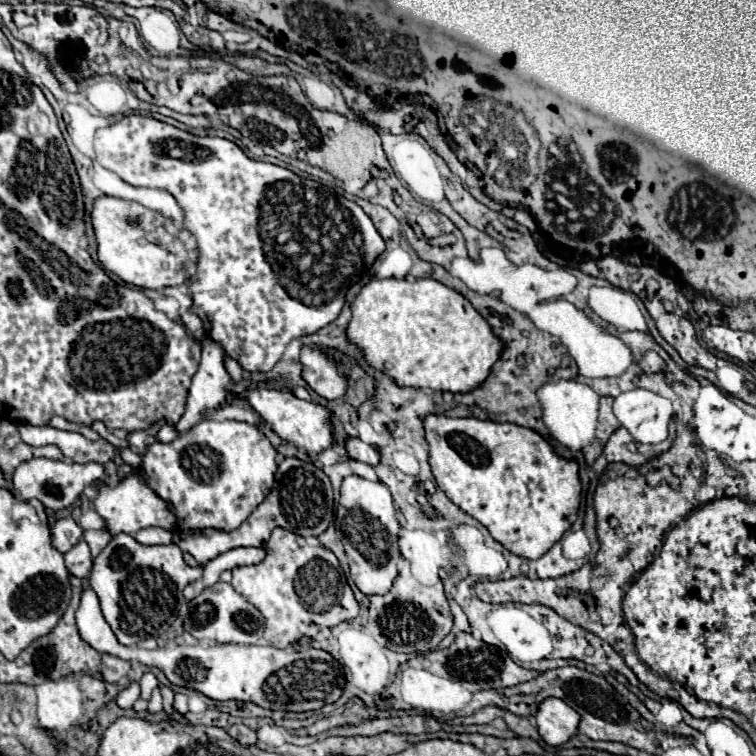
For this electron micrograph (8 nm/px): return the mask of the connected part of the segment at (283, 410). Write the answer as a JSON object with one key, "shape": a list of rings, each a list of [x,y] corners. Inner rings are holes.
{"shape":[[[256,387],[242,391],[236,395],[238,399],[244,399],[284,441],[294,443],[298,449],[306,449],[308,453],[322,453],[332,445],[332,433],[330,433],[330,411],[322,405],[298,399],[288,389],[266,389]]]}

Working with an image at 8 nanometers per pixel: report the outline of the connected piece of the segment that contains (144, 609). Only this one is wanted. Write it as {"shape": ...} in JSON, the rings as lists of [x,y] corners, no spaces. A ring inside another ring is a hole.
{"shape":[[[120,533],[94,559],[88,583],[98,595],[102,615],[116,639],[124,645],[138,645],[146,635],[156,635],[158,629],[164,629],[166,635],[176,619],[174,607],[184,597],[184,587],[200,577],[200,567],[192,569],[178,545],[142,545],[132,535]]]}

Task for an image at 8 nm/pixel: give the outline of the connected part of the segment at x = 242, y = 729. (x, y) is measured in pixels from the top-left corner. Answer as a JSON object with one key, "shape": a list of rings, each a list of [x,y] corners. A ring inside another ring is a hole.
{"shape":[[[232,725],[230,729],[228,729],[228,733],[230,733],[230,737],[232,739],[236,739],[240,745],[254,745],[256,743],[256,731],[254,729],[250,729],[250,727],[246,727],[246,725]]]}

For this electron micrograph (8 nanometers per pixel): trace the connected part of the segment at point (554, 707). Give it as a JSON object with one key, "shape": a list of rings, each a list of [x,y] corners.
{"shape":[[[556,697],[544,699],[538,705],[538,711],[534,717],[538,723],[536,729],[548,745],[566,743],[570,737],[576,735],[576,727],[580,723],[580,715],[576,715],[576,711],[568,707],[568,703]]]}

